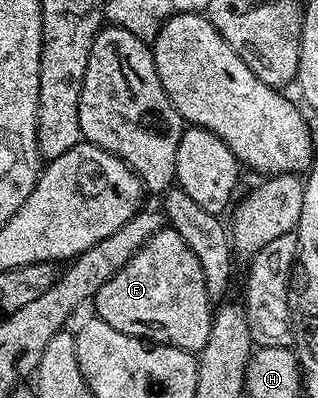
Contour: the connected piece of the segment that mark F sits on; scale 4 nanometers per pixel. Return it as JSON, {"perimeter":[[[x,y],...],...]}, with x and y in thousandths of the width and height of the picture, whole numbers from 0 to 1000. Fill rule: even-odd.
{"perimeter":[[[509,568],[377,678],[308,729],[302,791],[336,819],[475,864],[522,864],[629,889],[664,839],[673,766],[638,709],[626,648],[538,568]]]}

